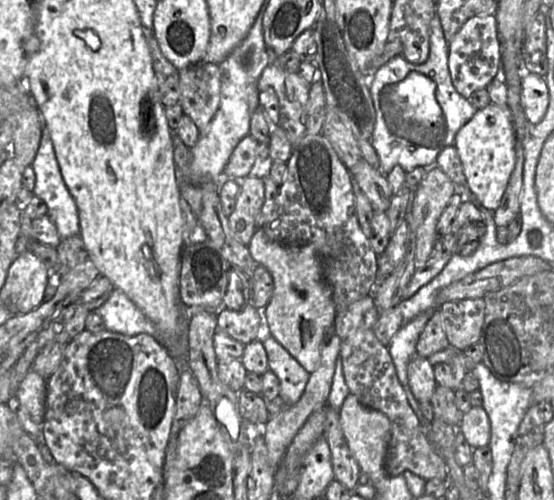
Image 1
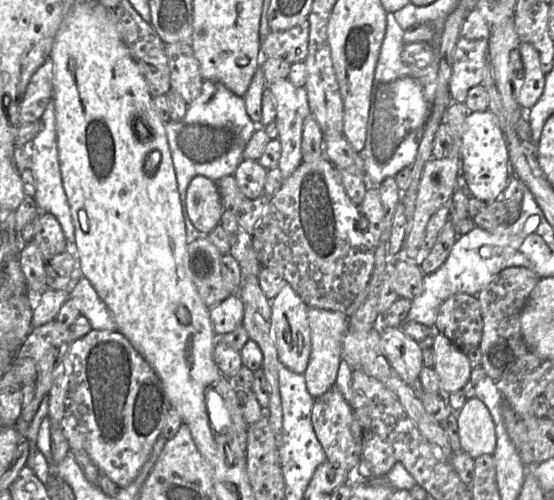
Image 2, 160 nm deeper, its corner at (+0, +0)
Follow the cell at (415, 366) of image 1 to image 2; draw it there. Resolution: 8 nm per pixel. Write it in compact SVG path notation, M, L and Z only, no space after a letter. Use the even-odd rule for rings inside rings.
M381 325L382 352L395 374L406 384L419 379L424 366L419 343L403 332L401 327Z

